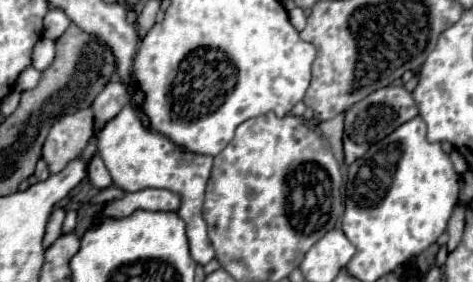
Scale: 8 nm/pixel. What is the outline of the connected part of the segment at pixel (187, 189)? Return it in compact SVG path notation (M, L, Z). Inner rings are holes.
M131 105L123 107L123 111L115 119L111 119L111 123L107 123L107 127L99 133L99 155L105 167L109 169L113 183L127 193L141 191L147 187L169 189L177 193L181 197L181 205L175 213L187 223L191 257L199 265L207 265L215 257L213 245L207 235L207 223L201 217L203 195L205 195L205 185L211 173L213 157L185 151L179 145L175 145L171 139L167 139L165 135L159 135L153 129L147 129Z

